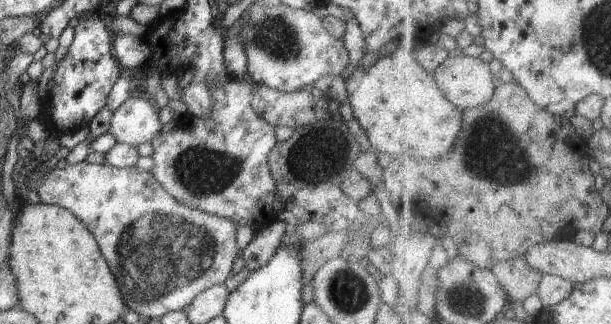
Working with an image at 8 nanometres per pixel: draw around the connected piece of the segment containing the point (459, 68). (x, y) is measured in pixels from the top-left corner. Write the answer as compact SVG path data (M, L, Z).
M482 56L449 57L435 72L439 86L459 108L490 103L496 95L495 75Z

